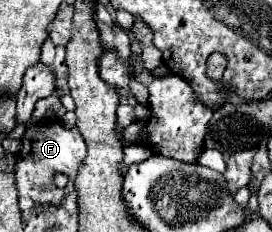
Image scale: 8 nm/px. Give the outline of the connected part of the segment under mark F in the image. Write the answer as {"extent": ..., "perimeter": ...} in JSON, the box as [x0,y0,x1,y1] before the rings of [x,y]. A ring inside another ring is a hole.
{"extent":[16,123,86,205],"perimeter":[[[50,123],[50,125],[34,125],[30,127],[22,137],[22,149],[18,153],[16,161],[16,187],[22,197],[30,197],[34,203],[44,205],[60,205],[60,201],[74,191],[74,179],[80,161],[86,155],[86,143],[80,133],[68,131],[62,127],[62,123]],[[66,173],[68,185],[64,189],[58,189],[54,185],[54,175]]]}

